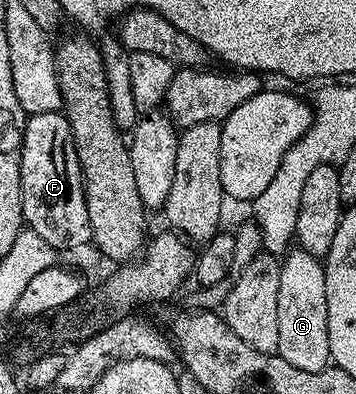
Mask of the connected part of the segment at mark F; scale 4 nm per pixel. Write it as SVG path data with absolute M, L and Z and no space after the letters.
M64 112L35 113L25 122L21 148L21 202L24 224L56 251L81 249L92 242L81 164Z

